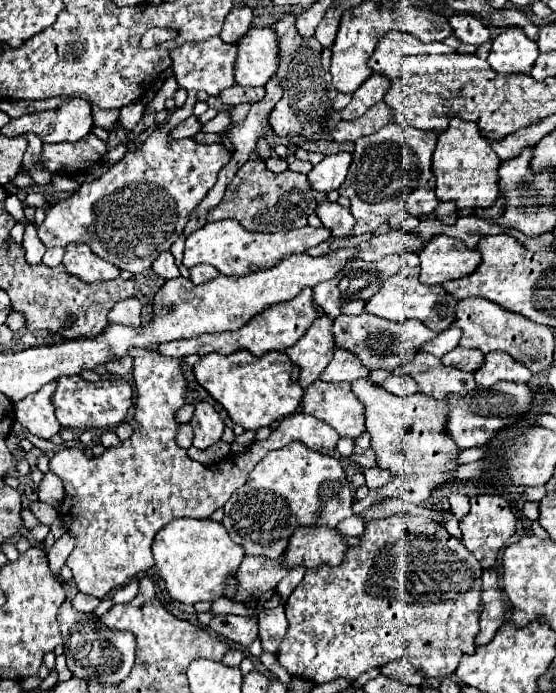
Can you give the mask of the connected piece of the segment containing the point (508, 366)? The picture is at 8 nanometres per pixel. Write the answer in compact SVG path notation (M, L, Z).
M492 352L486 356L482 368L474 372L474 380L476 380L478 388L490 388L492 384L496 384L500 380L530 382L532 372L524 364L514 362L508 354Z

